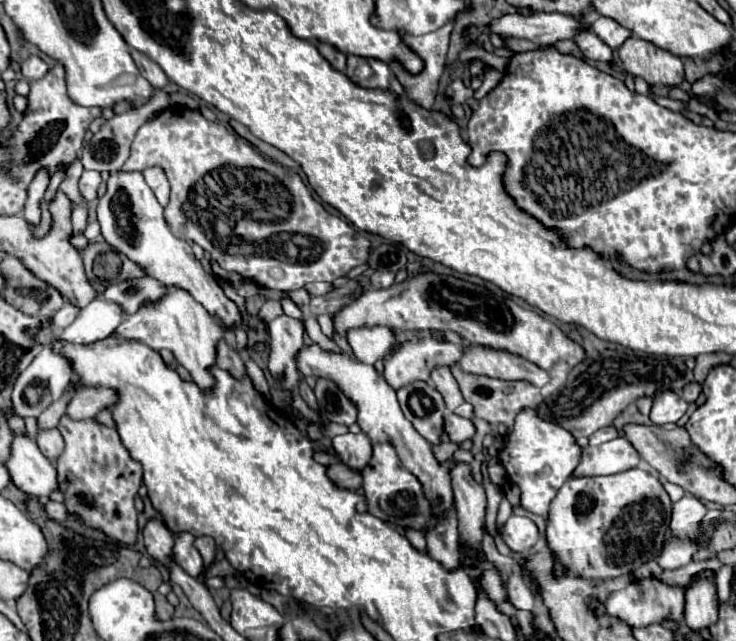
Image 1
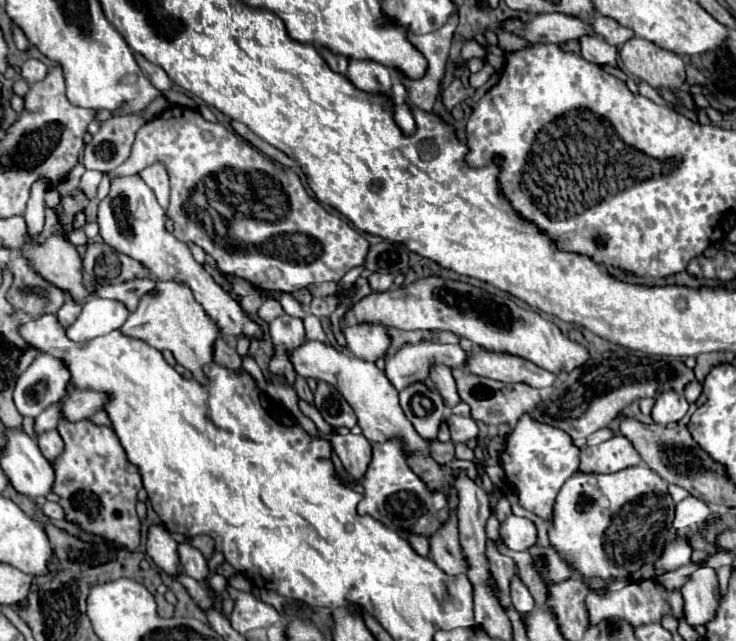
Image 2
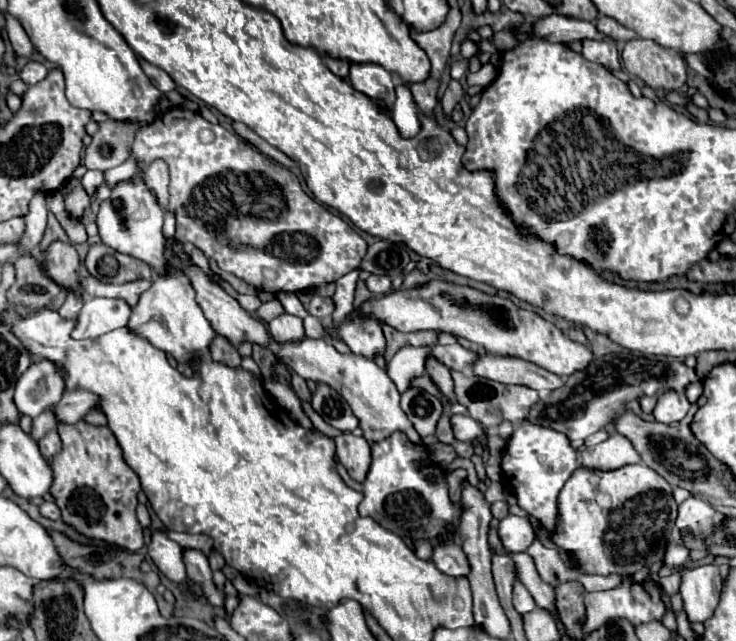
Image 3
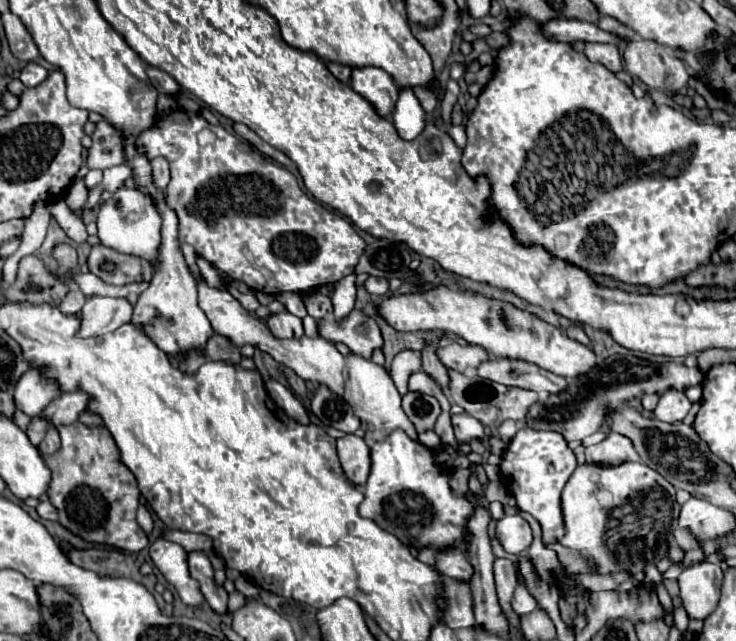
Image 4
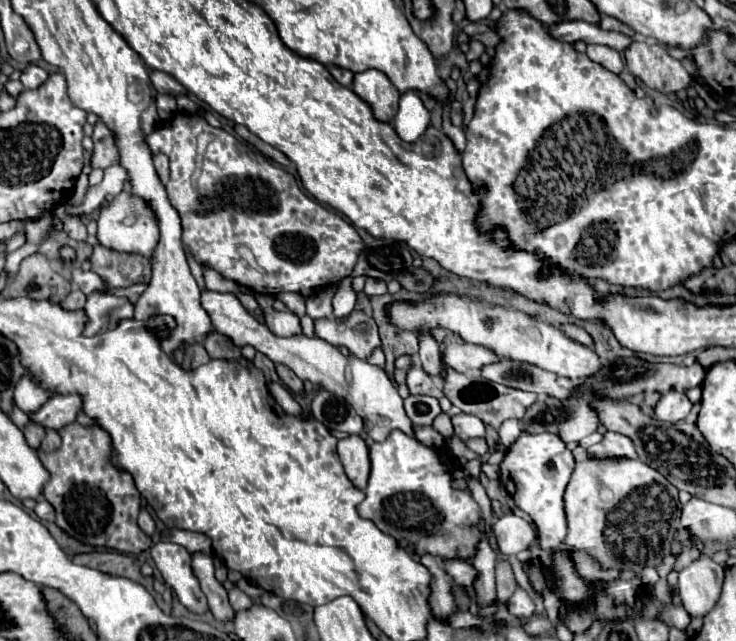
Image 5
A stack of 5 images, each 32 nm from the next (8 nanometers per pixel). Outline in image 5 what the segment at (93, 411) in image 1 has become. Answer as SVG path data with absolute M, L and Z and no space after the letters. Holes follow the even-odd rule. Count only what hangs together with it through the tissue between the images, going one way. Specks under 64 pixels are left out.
M52 396L36 414L30 418L44 424L46 428L60 430L66 424L72 424L82 410L82 396Z

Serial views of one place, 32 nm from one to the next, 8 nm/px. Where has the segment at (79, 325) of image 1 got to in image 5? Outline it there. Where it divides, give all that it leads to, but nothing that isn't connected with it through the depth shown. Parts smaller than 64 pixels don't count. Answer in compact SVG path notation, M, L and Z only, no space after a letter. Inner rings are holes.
M94 292L88 296L84 306L86 324L82 334L96 336L102 332L110 332L110 328L116 328L122 320L132 318L132 312L134 312L134 306L130 304L130 300Z

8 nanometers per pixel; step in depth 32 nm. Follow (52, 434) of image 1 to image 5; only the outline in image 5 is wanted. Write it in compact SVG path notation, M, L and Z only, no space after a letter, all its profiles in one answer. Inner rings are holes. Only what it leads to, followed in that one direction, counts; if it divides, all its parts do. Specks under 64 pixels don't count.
M46 430L46 436L40 444L40 450L42 452L54 452L58 448L58 444L60 444L60 434L56 430Z

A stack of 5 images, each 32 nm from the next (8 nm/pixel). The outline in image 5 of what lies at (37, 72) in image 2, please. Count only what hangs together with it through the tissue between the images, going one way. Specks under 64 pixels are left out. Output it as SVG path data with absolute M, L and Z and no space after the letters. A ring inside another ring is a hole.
M28 64L28 68L26 68L26 70L22 72L22 76L20 76L20 82L24 84L24 88L34 90L34 88L38 88L46 78L48 78L48 72L46 72L44 68L40 68L38 64Z

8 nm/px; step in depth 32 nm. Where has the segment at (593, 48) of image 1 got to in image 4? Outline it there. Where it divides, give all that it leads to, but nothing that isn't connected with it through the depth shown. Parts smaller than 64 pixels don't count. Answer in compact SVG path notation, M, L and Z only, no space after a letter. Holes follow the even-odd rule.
M586 44L584 54L590 62L600 62L612 72L622 70L622 60L620 60L616 44Z

